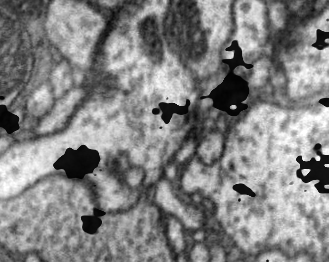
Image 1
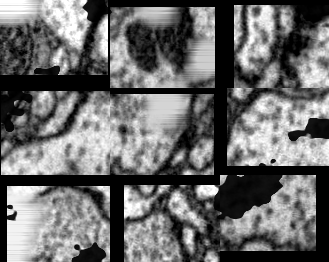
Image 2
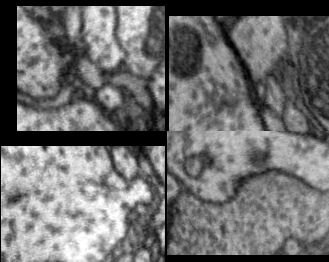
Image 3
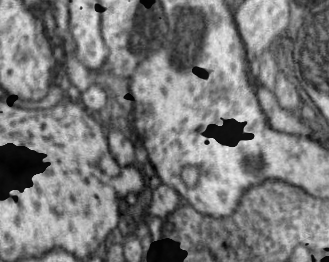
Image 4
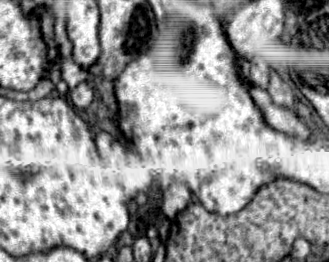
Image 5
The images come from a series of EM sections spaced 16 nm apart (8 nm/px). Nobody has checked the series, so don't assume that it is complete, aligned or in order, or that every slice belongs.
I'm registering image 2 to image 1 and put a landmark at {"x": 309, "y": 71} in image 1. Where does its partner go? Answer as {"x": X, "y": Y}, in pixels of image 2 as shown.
{"x": 320, "y": 74}

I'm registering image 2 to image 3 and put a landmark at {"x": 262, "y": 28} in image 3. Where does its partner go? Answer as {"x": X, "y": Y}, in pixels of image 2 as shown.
{"x": 61, "y": 0}

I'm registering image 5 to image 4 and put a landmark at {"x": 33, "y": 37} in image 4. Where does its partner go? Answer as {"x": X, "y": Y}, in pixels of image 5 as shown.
{"x": 27, "y": 41}

